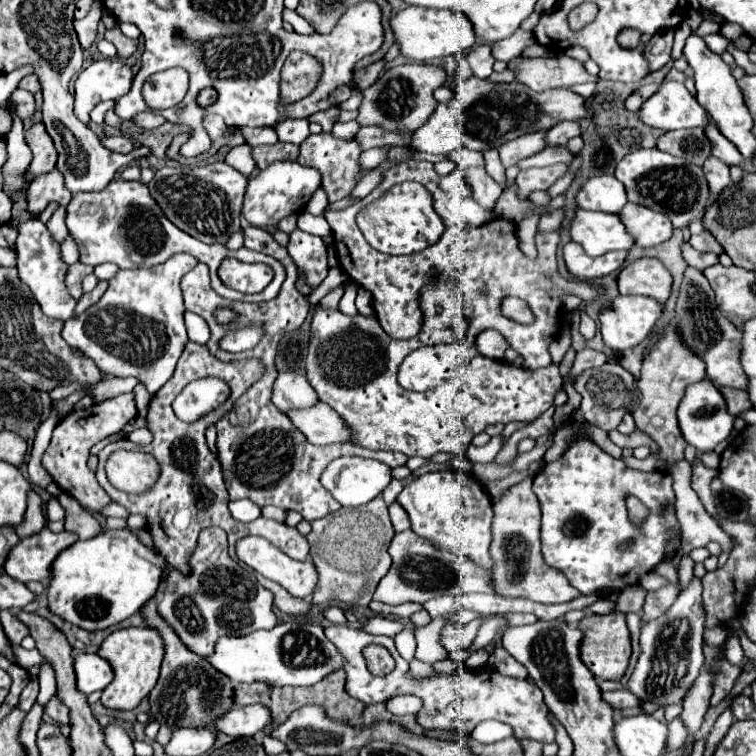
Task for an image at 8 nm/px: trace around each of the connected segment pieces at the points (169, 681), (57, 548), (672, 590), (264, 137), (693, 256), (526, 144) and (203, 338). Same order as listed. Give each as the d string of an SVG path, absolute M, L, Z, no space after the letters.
M155 599L149 601L141 613L145 615L147 623L155 629L159 629L163 641L165 641L165 659L161 665L161 675L153 691L149 693L149 703L151 703L151 715L153 719L159 719L159 733L155 741L159 745L165 745L167 739L171 739L171 733L181 727L205 727L205 725L215 725L215 721L227 713L235 701L231 701L233 693L233 683L227 675L219 673L209 661L199 659L195 653L191 653L181 639L173 633L173 629L159 617L157 613L157 603Z
M43 527L43 531L23 539L9 553L5 561L5 573L21 583L27 581L49 583L53 561L61 551L71 547L77 539L79 537L71 531L53 533L47 527Z
M669 583L657 591L647 593L645 597L645 607L643 607L643 621L651 621L661 617L675 601L675 597L679 595L679 585Z
M241 127L241 133L243 133L245 141L251 147L255 147L255 145L269 145L269 143L275 143L277 141L277 133L271 127L257 127L257 129Z
M683 243L683 257L685 257L685 261L687 261L689 267L695 267L695 269L699 269L699 271L703 271L703 269L719 263L719 257L717 257L715 253L695 251L689 243Z
M543 131L543 133L527 133L523 137L517 137L515 141L507 141L507 145L499 147L501 163L505 167L511 167L521 159L539 153L543 147L547 147L545 135L547 135L547 131Z
M191 311L184 313L185 326L189 340L198 344L206 344L210 338L210 330L206 321Z

